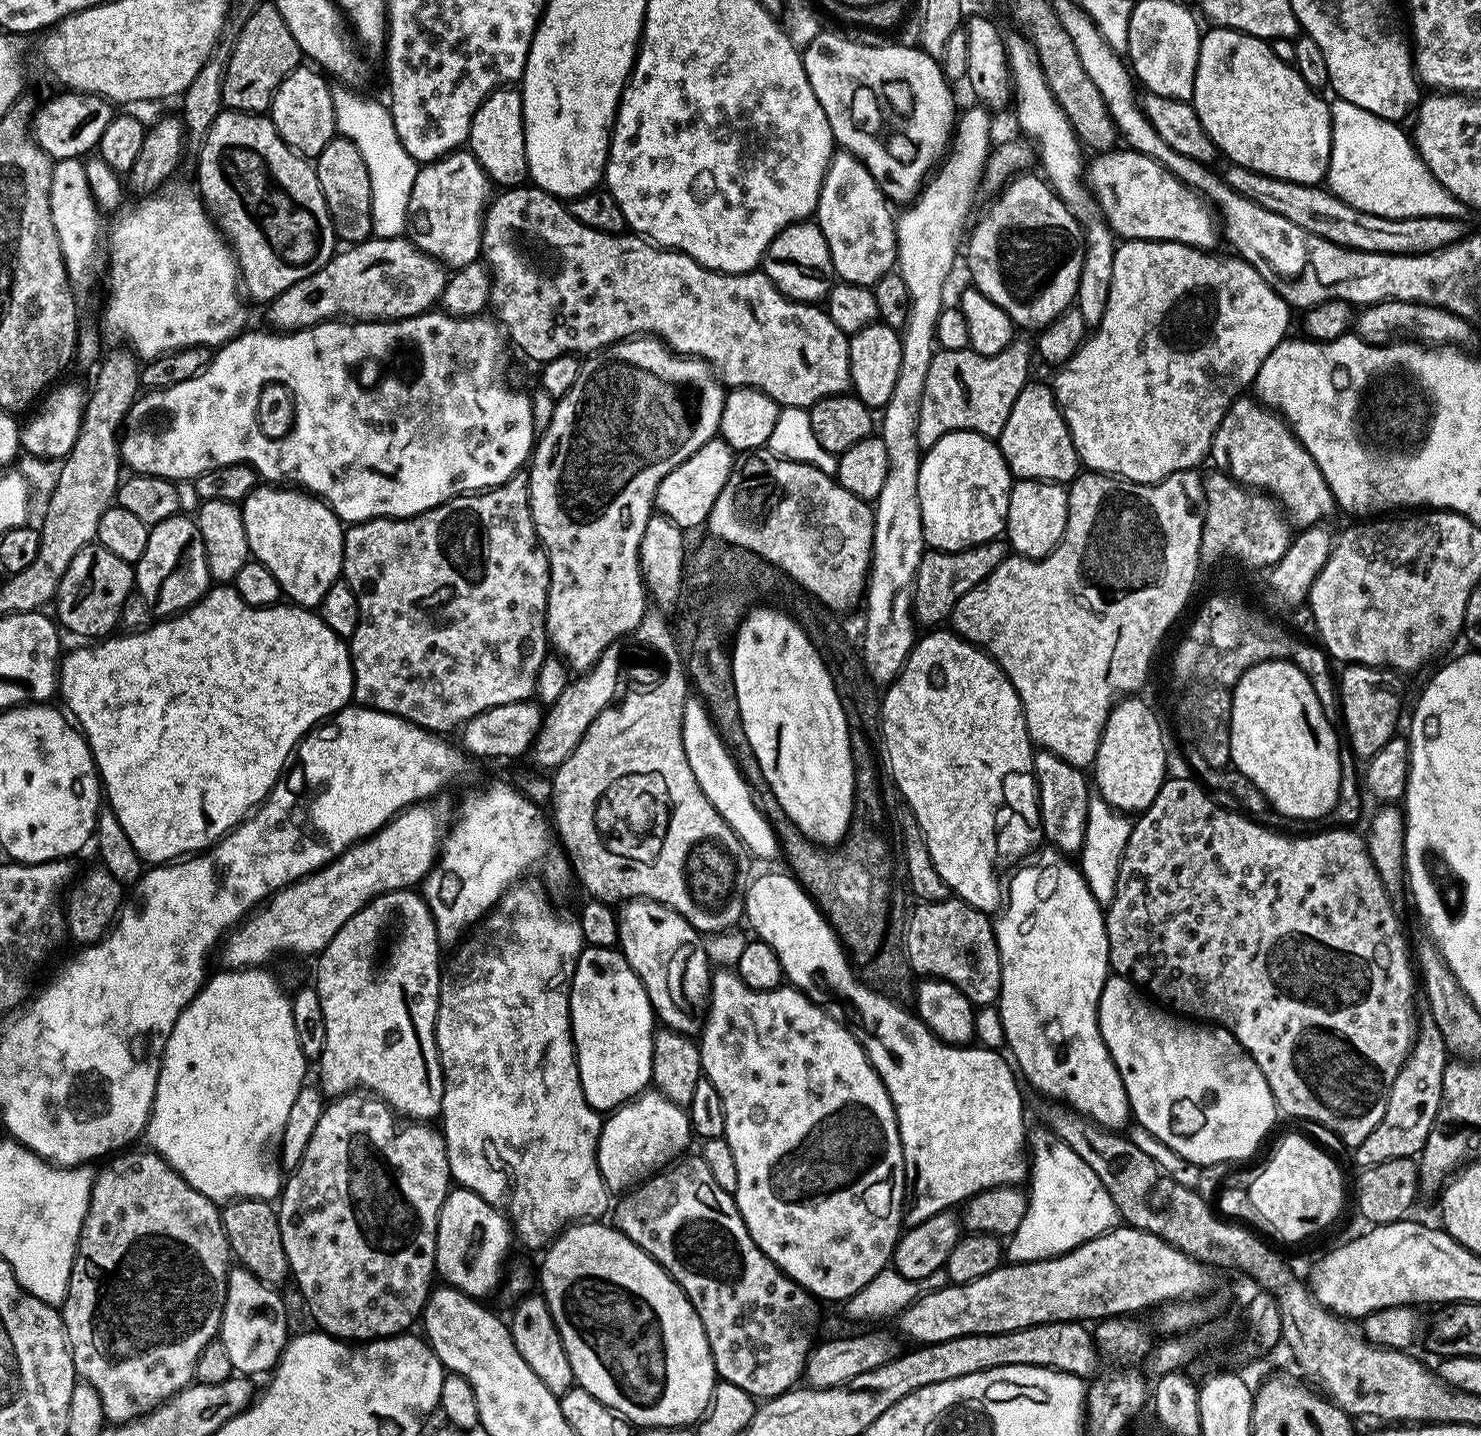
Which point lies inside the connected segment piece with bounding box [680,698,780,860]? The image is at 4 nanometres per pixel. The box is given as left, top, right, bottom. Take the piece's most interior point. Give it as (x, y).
(721, 780)

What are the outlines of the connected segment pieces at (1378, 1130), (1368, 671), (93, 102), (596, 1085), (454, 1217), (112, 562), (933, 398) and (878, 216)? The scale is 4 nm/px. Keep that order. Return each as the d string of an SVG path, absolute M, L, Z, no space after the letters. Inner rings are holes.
M1421 1015L1416 1040L1404 1068L1398 1070L1398 1078L1394 1078L1394 1086L1390 1086L1386 1114L1382 1114L1382 1122L1378 1122L1372 1133L1354 1149L1360 1168L1369 1168L1378 1162L1390 1162L1390 1158L1419 1157L1430 1130L1436 1124L1436 1115L1442 1102L1442 1078L1449 1062L1450 1054L1446 1050L1446 1042L1442 1042L1442 1034L1438 1034L1438 1026L1434 1026L1431 1016Z
M1349 664L1338 676L1338 695L1342 725L1348 731L1347 743L1357 757L1367 758L1378 754L1386 742L1397 735L1396 723L1400 720L1400 680L1391 670L1371 668L1365 664Z
M64 90L59 94L37 107L32 118L32 138L53 161L80 160L99 145L102 133L112 121L114 105L110 100L85 92Z
M585 947L580 953L576 969L572 975L572 989L568 992L568 1017L572 1019L572 1043L576 1046L576 1065L580 1071L580 1085L584 1091L586 1102L601 1114L611 1113L634 1096L639 1096L641 1092L649 1087L652 1078L652 1033L654 1031L654 1013L652 1003L644 989L644 983L634 974L634 970L626 962L624 953L616 948L593 948Z
M459 1186L453 1187L449 1191L448 1196L442 1202L442 1210L438 1214L438 1230L436 1231L436 1271L438 1273L439 1279L449 1288L457 1288L459 1292L464 1292L466 1295L473 1298L488 1298L492 1292L492 1287L499 1285L502 1280L502 1273L505 1271L506 1263L504 1264L504 1259L508 1256L508 1247L511 1246L513 1240L514 1244L514 1232L510 1227L507 1216L500 1212L494 1206L490 1206L479 1196L470 1191L469 1188L461 1188Z
M93 542L82 546L82 550L74 554L74 562L70 562L66 574L62 574L54 601L55 615L59 623L63 627L65 624L76 636L104 638L119 625L122 606L133 590L133 565L118 558L118 554L110 554L106 546Z
M1014 338L1002 350L993 356L983 356L966 347L962 350L940 350L933 355L930 371L926 374L926 388L922 390L922 406L918 410L918 446L927 450L951 432L977 432L983 436L999 438L1006 426L1006 418L1010 418L1010 410L1014 410L1014 398L1029 383L1028 367L1034 361L1034 348L1020 338Z
M833 151L814 220L820 225L822 234L826 234L834 270L843 283L871 286L893 271L896 263L896 222L891 210L888 197L878 182L874 182L864 163L849 152Z

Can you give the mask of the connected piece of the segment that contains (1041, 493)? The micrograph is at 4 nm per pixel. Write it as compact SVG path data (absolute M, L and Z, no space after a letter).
M1017 479L1010 490L1006 525L1006 540L1011 551L1030 560L1049 556L1066 530L1067 517L1068 488L1065 485L1055 484L1053 480Z

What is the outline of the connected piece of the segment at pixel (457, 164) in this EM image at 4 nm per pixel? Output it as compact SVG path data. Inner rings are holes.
M467 150L449 152L440 160L423 165L414 178L414 190L410 190L407 239L449 269L470 266L482 256L482 221L492 191L492 181Z

